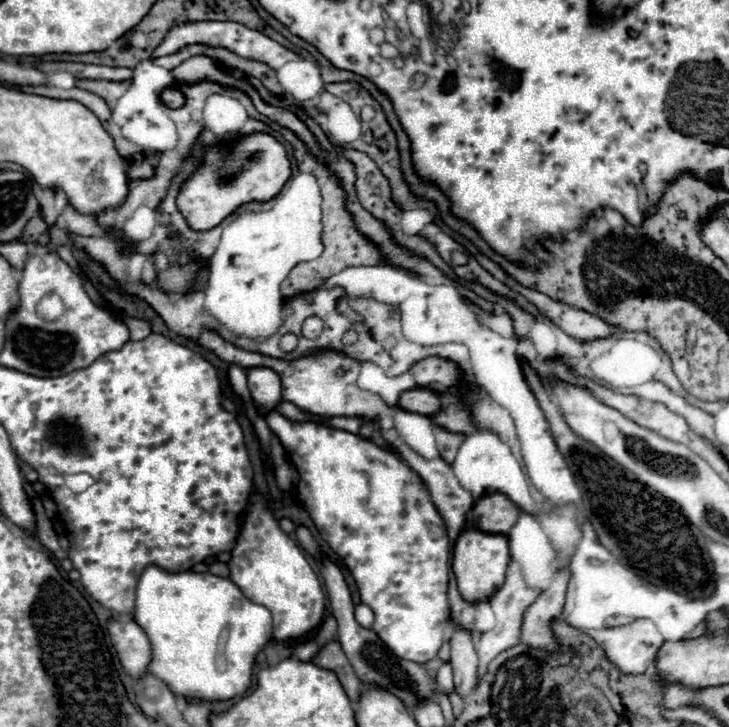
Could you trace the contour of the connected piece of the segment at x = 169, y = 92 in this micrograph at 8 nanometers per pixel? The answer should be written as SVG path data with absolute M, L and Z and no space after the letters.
M167 88L161 92L161 102L169 108L181 108L185 104L185 96L175 88Z

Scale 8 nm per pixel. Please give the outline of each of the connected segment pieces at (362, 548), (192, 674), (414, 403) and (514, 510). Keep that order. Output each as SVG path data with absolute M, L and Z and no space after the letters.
M269 412L267 414L267 424L271 428L271 432L281 440L291 464L295 466L297 474L299 474L299 482L295 486L295 498L305 506L305 510L309 512L315 528L319 530L321 538L331 546L331 550L335 554L341 556L341 560L345 562L345 566L349 568L351 576L355 578L355 584L359 588L359 596L361 602L367 604L373 614L375 614L375 622L373 622L373 630L377 632L377 636L395 652L395 656L403 658L403 660L411 660L411 662L419 662L425 664L429 660L433 660L447 636L447 624L449 624L449 600L447 600L447 582L449 582L449 536L447 536L447 528L445 522L439 514L439 510L435 508L431 494L425 486L425 482L421 480L421 476L411 470L403 460L399 460L397 454L383 450L381 446L373 444L371 440L359 438L357 434L345 432L345 430L335 430L335 428L327 428L315 422L291 422L287 418L283 418L279 412Z
M147 566L137 584L133 618L147 634L153 648L149 672L159 676L171 688L171 692L209 702L229 700L249 688L253 658L271 638L271 612L265 606L247 600L229 578L219 578L209 572L171 574L159 566Z
M413 388L413 390L405 390L399 396L399 408L407 410L407 412L415 412L415 414L423 414L423 416L431 416L439 410L441 402L437 398L437 394L429 388Z
M495 492L491 496L483 496L479 502L475 502L473 508L473 520L475 528L489 534L503 534L515 526L521 510L507 500L507 496Z

